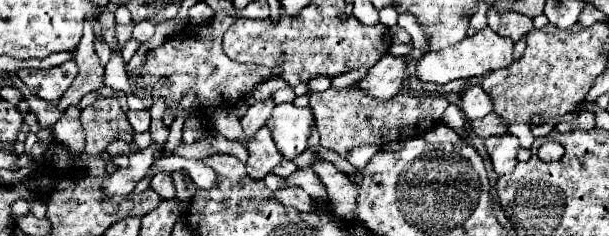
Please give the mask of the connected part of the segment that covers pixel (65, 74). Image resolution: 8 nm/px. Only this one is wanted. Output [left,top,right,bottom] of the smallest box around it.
[17,61,78,105]

